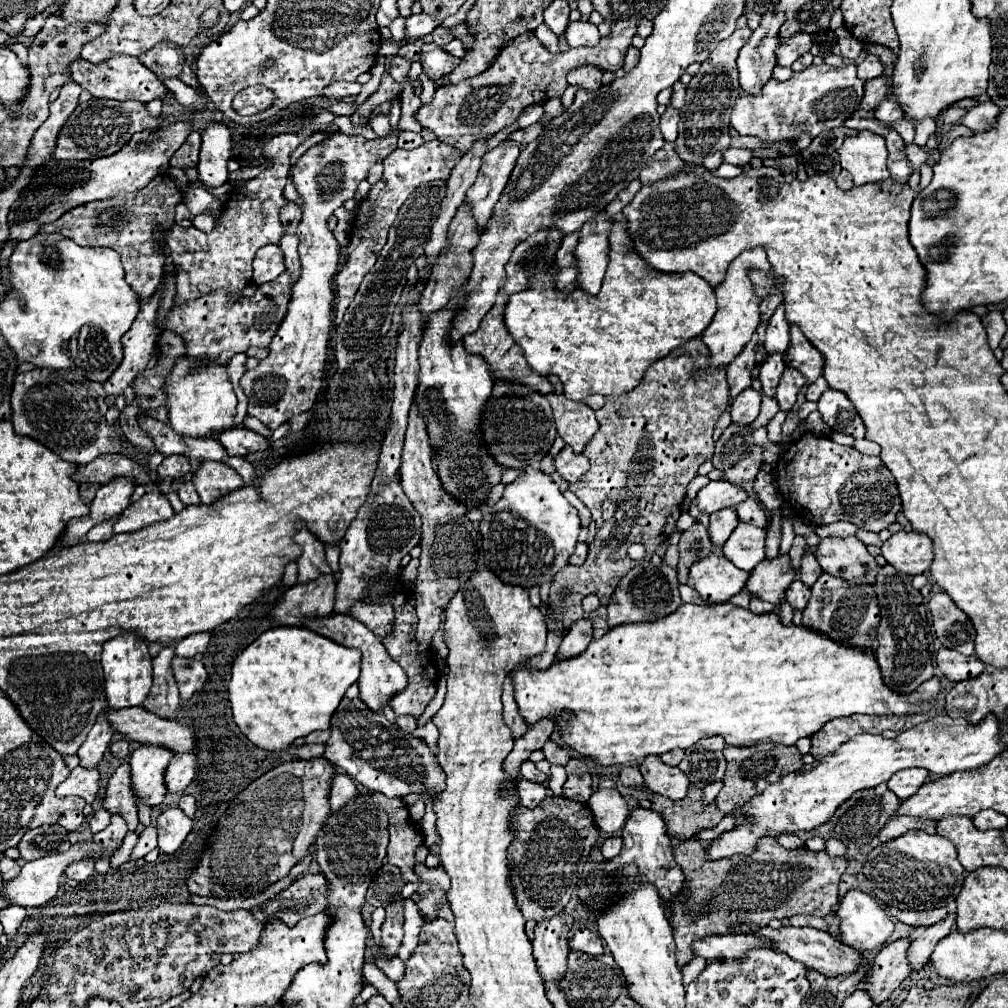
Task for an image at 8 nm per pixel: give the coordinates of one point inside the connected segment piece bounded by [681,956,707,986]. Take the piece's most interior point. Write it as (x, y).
(690, 971)

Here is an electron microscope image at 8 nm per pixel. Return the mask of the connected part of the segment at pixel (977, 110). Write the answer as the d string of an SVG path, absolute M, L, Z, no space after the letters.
M983 102L983 104L977 104L971 110L967 110L967 114L961 118L961 124L965 124L967 128L971 128L975 132L981 132L993 124L997 114L999 114L999 108L993 102Z

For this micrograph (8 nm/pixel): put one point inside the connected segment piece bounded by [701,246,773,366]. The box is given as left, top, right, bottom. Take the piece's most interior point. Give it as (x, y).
(738, 315)

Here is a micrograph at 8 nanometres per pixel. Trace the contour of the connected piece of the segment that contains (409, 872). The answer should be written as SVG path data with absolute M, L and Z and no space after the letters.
M371 794L371 802L383 808L389 816L387 860L401 868L401 874L407 882L415 882L417 880L413 872L415 850L423 842L423 836L419 836L413 824L409 822L407 806L403 804L401 798L387 798L381 794Z

